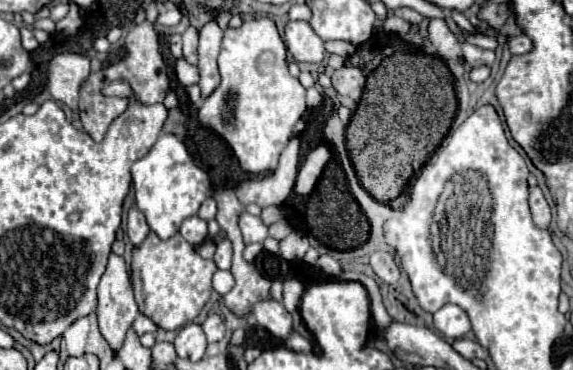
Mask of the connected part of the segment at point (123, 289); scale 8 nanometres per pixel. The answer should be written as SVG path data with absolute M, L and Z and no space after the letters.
M117 254L109 256L109 264L105 274L101 276L101 282L97 286L97 296L99 296L99 306L97 306L97 318L99 318L99 330L103 334L103 338L109 342L109 346L119 352L123 348L125 342L125 334L131 328L133 320L139 316L139 308L137 302L133 298L133 288L129 284L129 274L127 274L127 266L125 260Z

